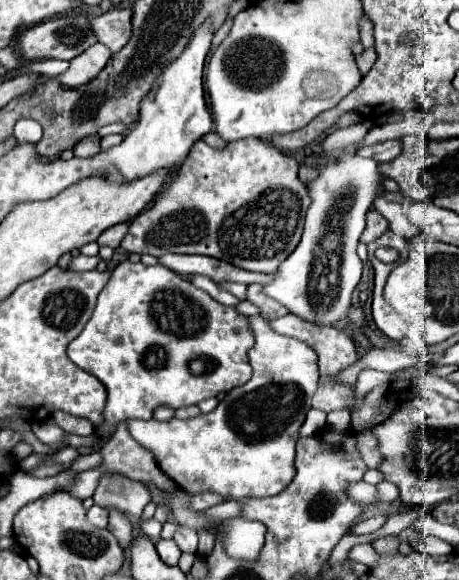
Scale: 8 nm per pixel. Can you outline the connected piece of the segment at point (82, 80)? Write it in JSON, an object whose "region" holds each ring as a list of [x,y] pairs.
{"region":[[[94,44],[80,56],[76,56],[70,62],[70,68],[64,74],[56,76],[56,80],[66,88],[78,88],[78,86],[94,80],[102,72],[102,68],[110,60],[110,56],[112,56],[112,52],[104,44]]]}

